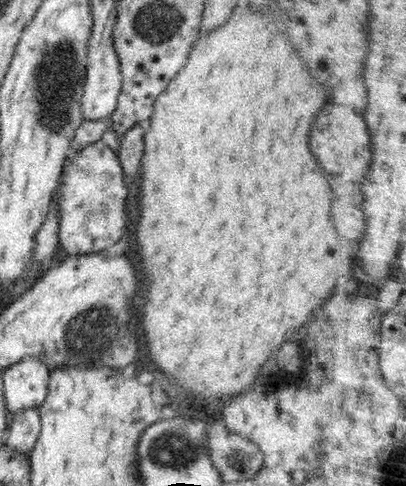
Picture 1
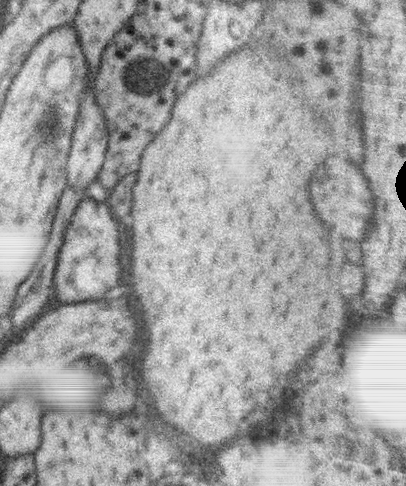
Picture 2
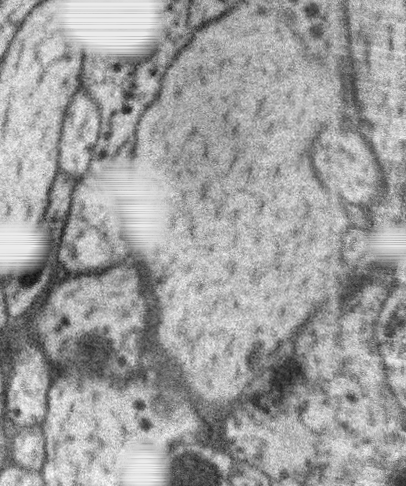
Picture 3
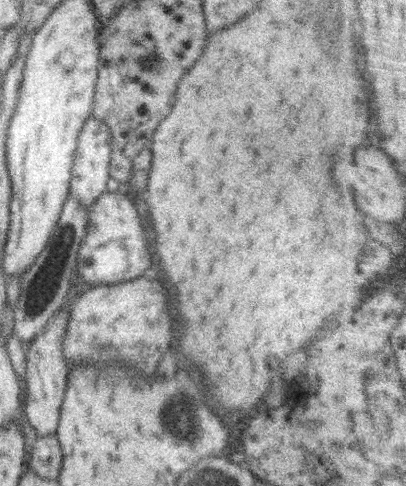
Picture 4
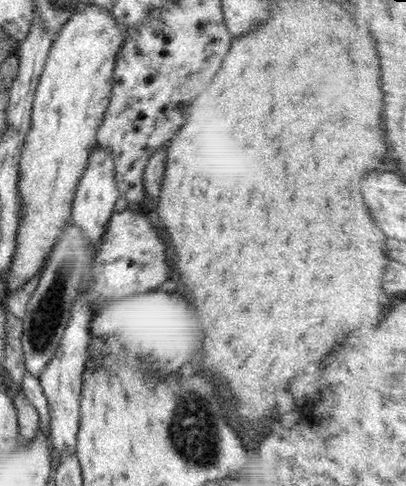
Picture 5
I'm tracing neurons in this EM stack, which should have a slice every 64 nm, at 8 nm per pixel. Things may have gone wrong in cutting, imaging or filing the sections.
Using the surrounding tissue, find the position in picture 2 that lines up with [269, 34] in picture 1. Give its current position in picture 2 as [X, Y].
[260, 91]

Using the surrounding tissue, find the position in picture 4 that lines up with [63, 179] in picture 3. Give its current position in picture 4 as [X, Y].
[76, 193]

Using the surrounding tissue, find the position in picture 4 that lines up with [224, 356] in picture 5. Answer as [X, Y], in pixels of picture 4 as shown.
[216, 340]

